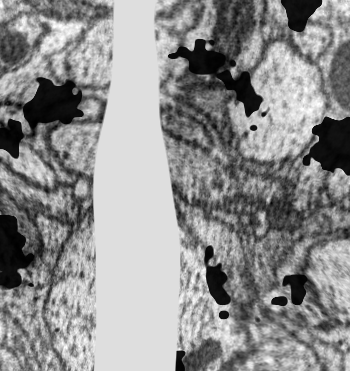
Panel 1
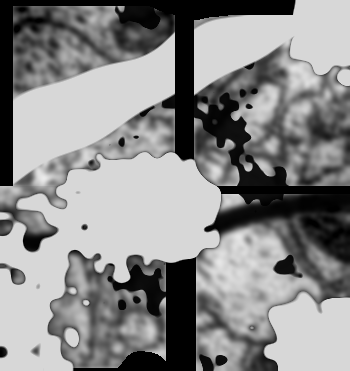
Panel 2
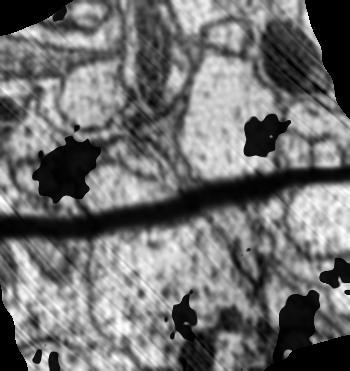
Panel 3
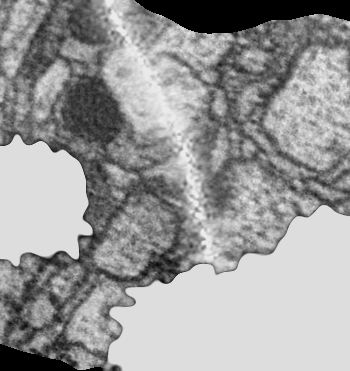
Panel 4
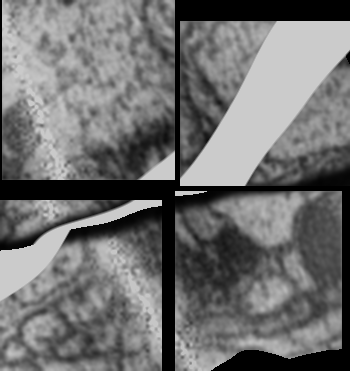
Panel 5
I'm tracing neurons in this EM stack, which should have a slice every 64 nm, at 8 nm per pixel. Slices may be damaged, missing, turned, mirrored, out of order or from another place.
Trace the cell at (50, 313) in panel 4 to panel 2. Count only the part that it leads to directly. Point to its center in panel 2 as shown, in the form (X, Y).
(298, 118)

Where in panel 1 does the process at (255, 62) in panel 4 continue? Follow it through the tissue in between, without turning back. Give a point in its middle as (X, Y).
(339, 177)

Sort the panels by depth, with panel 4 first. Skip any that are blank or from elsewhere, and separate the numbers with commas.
4, 5, 2, 3, 1

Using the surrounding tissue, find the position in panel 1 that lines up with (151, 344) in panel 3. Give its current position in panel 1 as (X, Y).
(75, 356)

